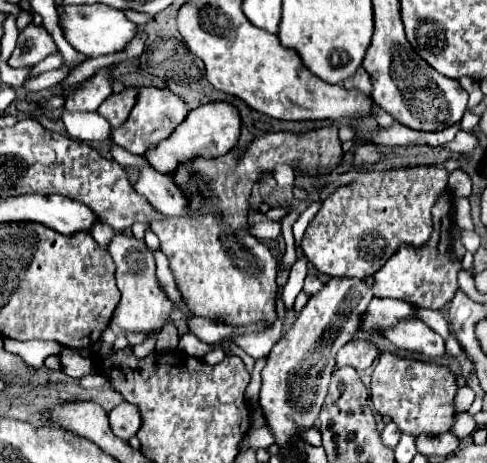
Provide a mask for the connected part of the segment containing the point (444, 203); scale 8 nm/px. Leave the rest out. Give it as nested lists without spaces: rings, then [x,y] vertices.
[[[442,193],[442,197],[438,199],[438,203],[432,211],[432,217],[434,217],[434,221],[442,221],[442,227],[448,227],[448,229],[438,229],[438,225],[434,223],[432,241],[428,241],[422,249],[414,249],[408,245],[398,249],[398,253],[394,253],[374,273],[374,283],[370,285],[374,295],[404,299],[404,301],[410,301],[410,303],[416,303],[416,305],[428,307],[428,309],[440,309],[444,303],[450,301],[450,297],[454,297],[454,293],[458,289],[456,273],[458,273],[460,265],[450,261],[450,227],[454,223],[454,205],[452,205],[452,197],[448,193]]]

